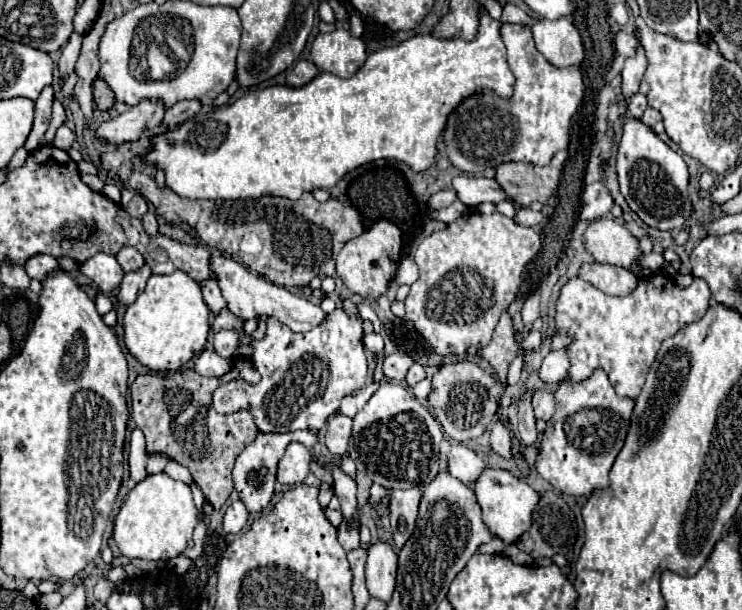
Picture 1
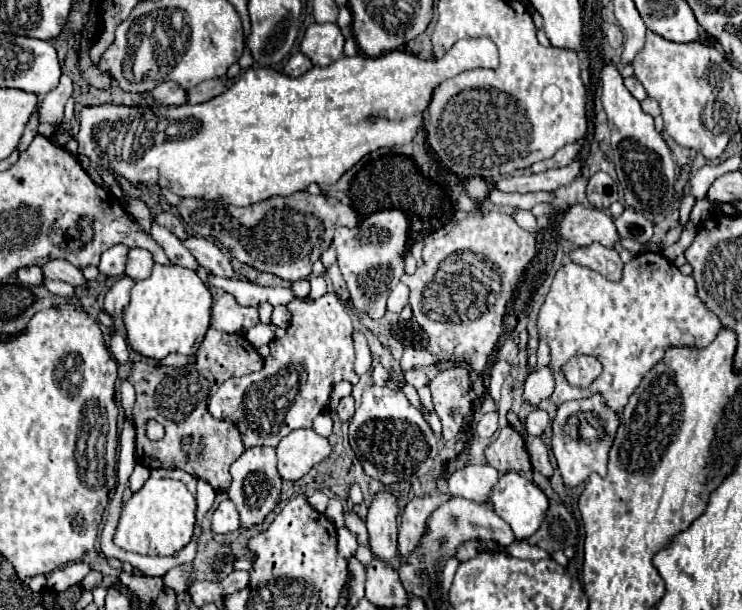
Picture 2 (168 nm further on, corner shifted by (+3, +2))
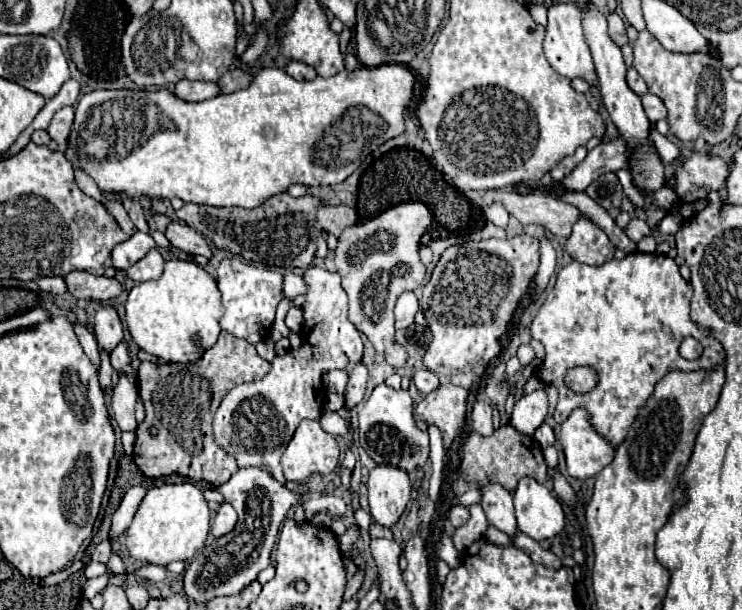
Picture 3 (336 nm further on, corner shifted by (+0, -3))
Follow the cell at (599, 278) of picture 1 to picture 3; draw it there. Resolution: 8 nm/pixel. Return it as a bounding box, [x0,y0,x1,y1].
[565,215,615,265]

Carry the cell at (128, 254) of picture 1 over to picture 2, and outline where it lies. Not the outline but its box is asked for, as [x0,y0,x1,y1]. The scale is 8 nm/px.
[126,248,152,280]

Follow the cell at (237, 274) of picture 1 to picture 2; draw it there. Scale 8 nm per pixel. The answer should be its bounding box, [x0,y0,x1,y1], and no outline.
[184,238,242,280]

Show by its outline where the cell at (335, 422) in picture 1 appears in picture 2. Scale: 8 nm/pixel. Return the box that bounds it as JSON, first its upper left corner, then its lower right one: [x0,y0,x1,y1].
[336,396,354,424]

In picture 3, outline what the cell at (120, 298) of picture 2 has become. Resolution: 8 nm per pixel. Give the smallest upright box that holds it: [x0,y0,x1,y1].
[93,307,123,353]

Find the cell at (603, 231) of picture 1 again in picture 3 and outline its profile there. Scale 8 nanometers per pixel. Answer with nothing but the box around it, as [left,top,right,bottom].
[481,191,579,237]

